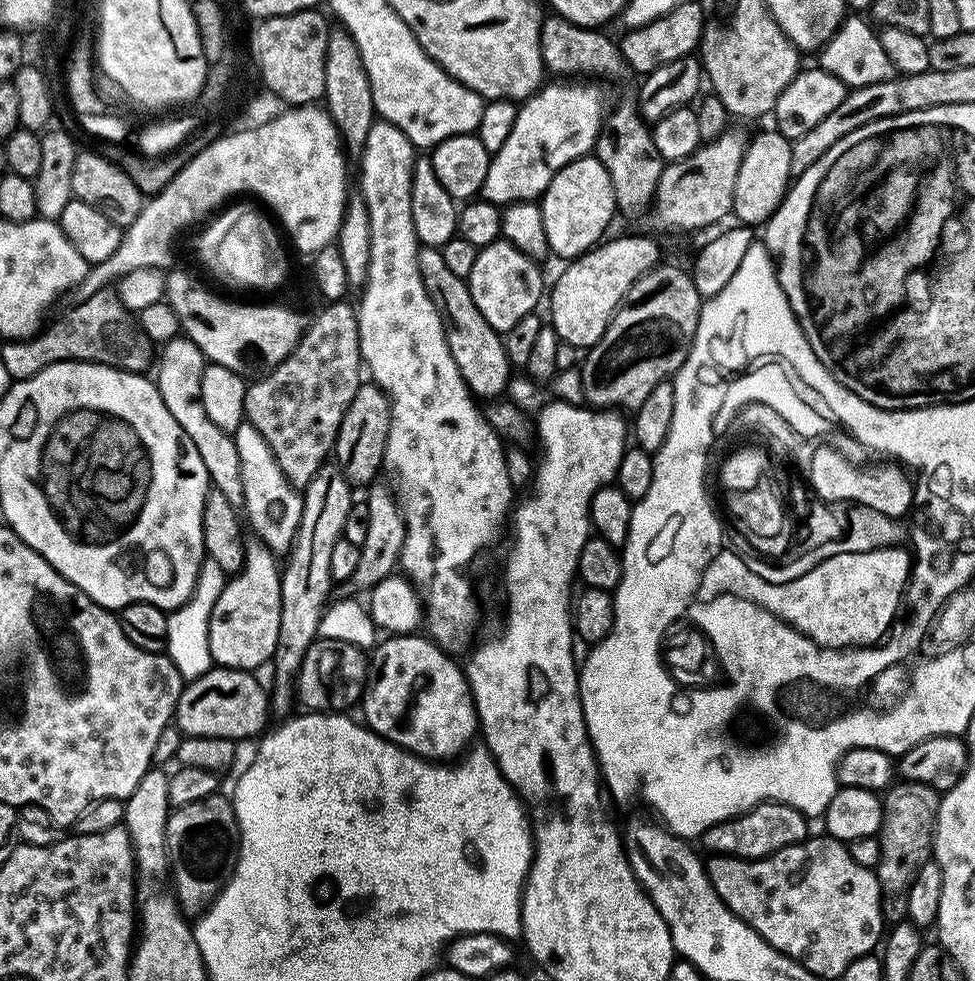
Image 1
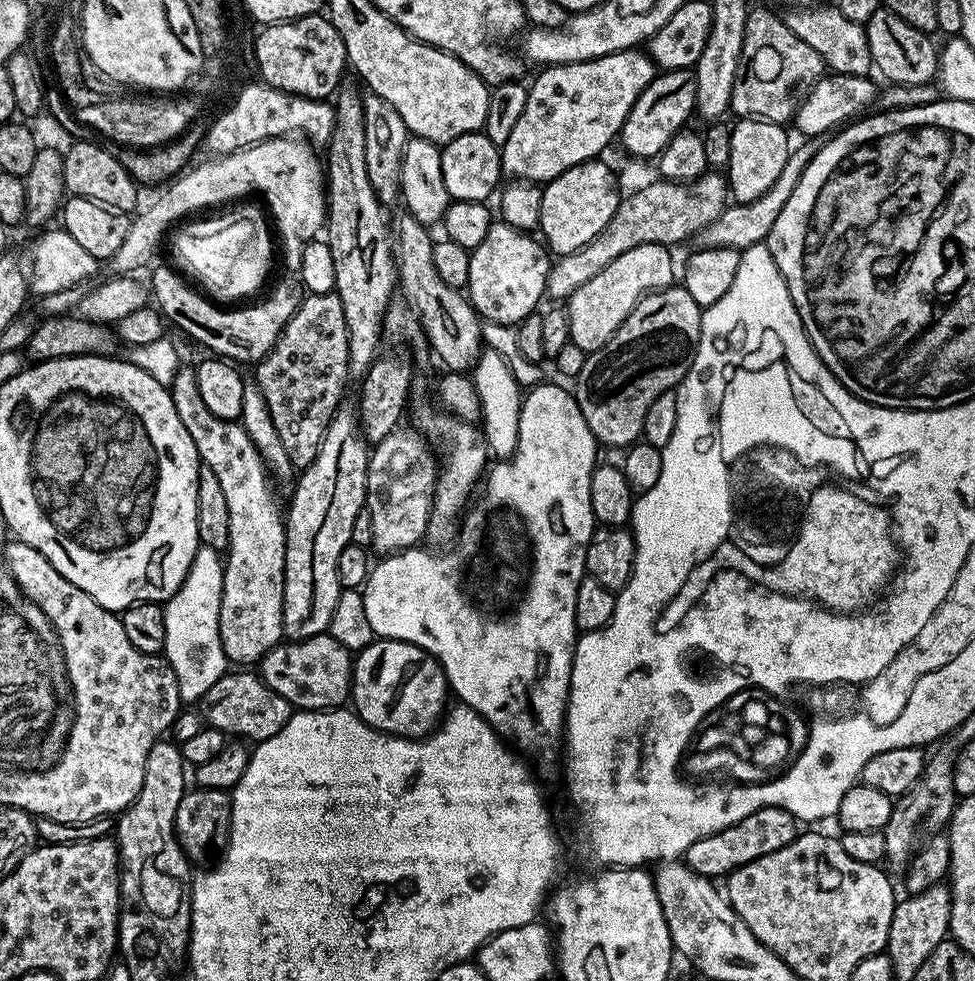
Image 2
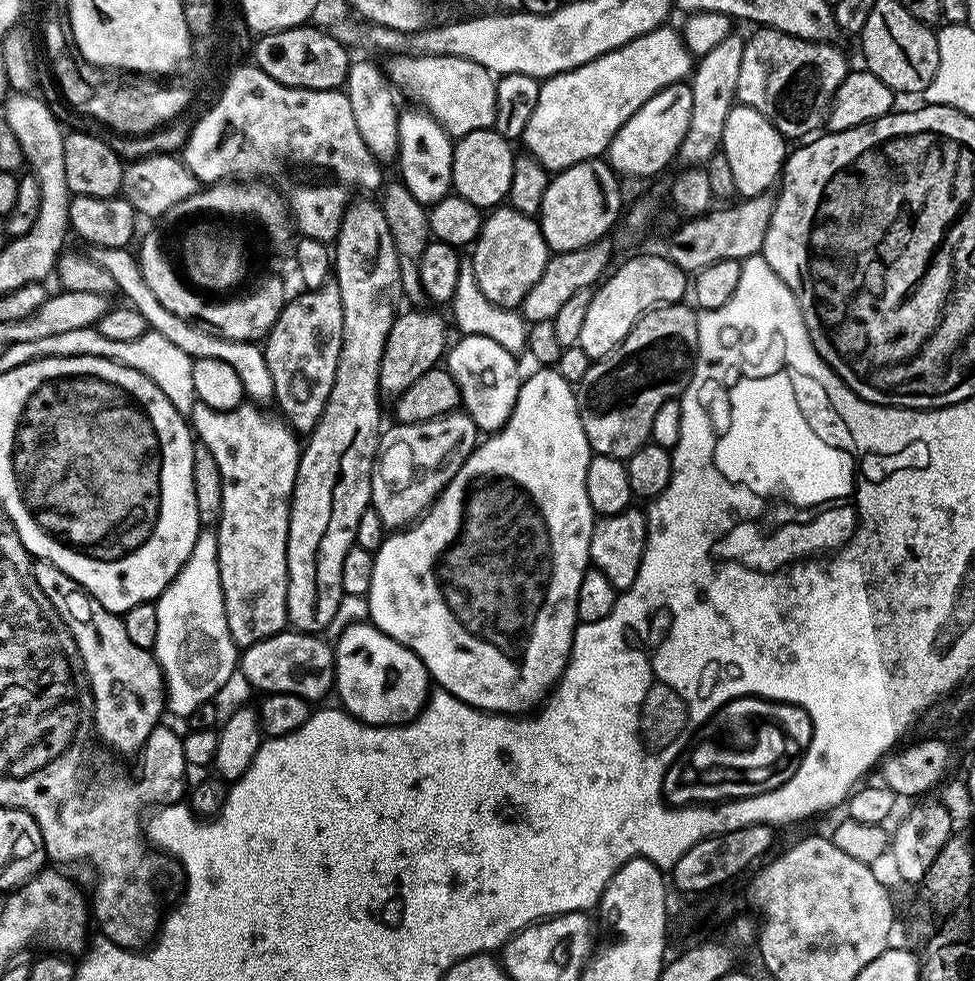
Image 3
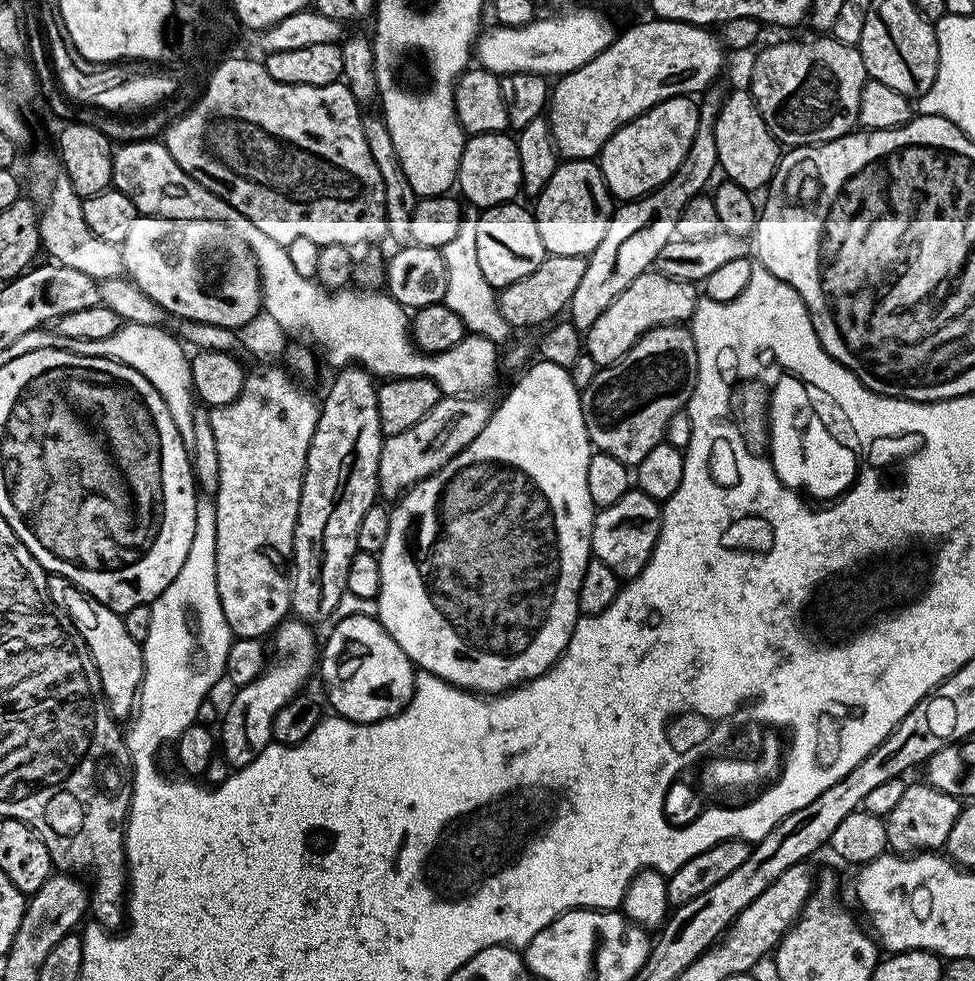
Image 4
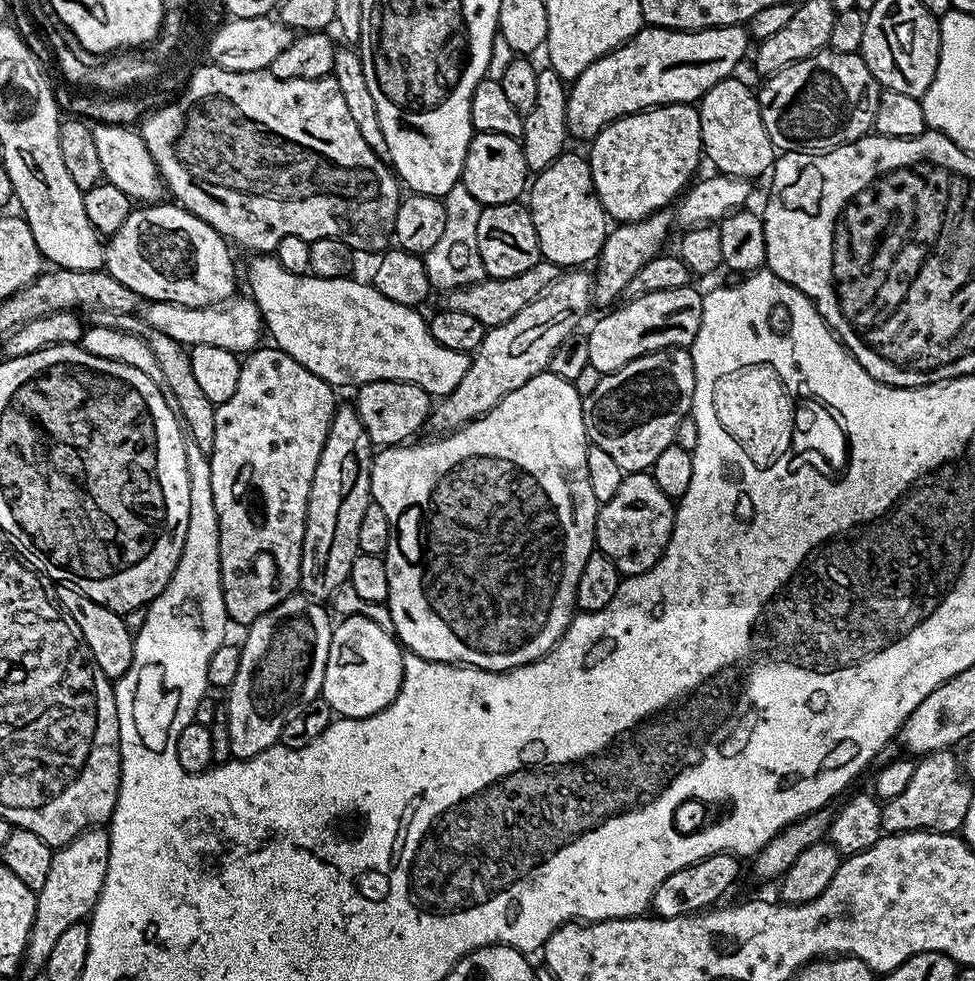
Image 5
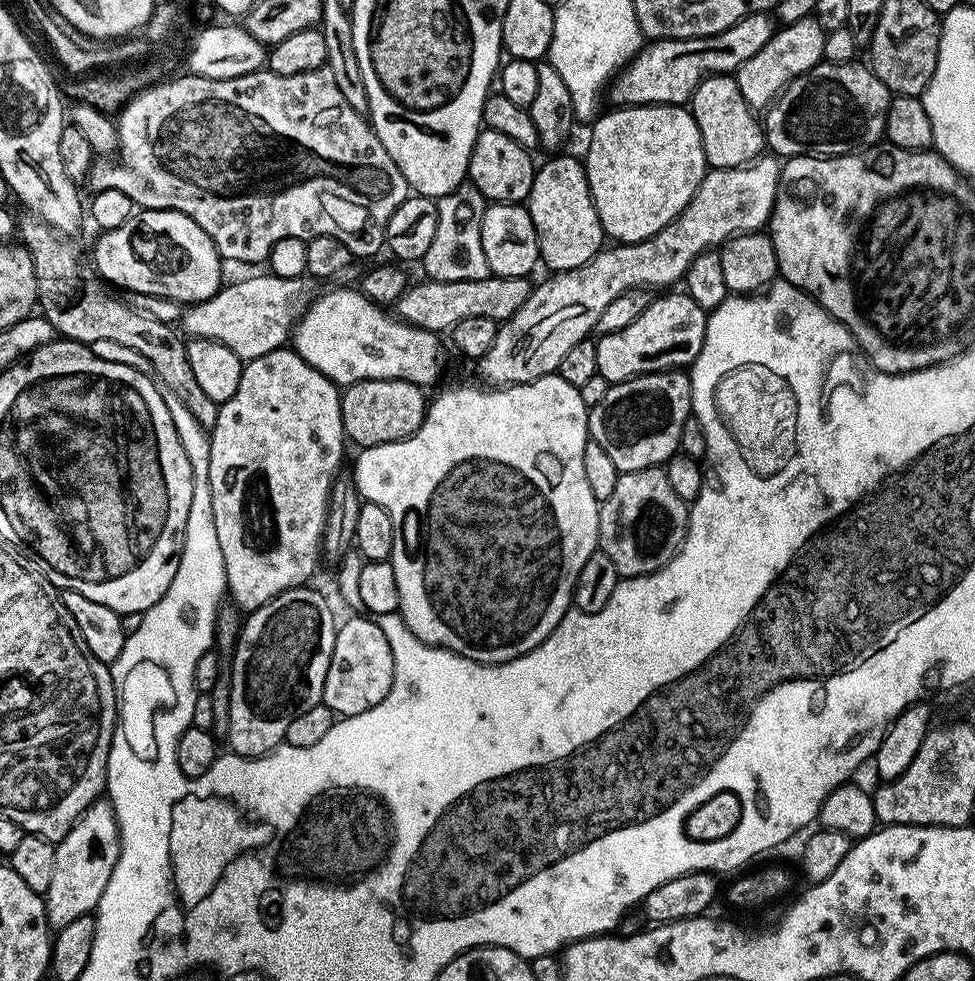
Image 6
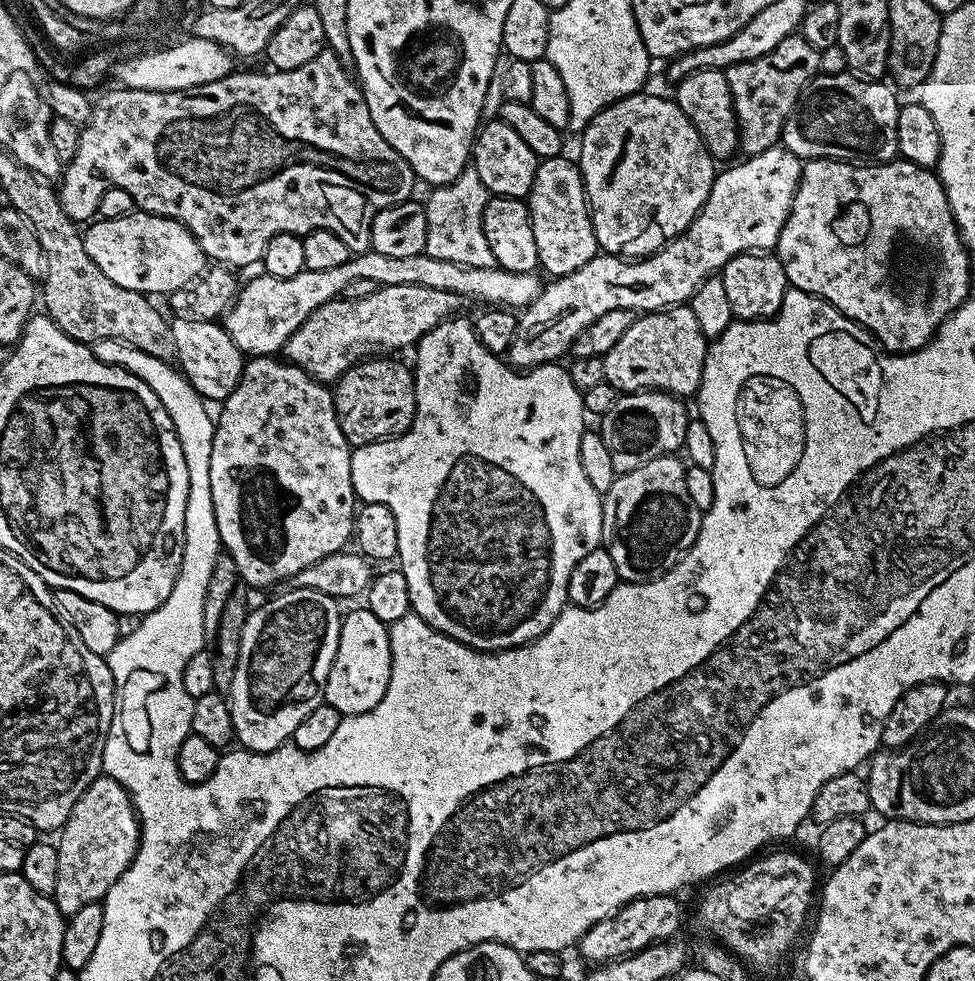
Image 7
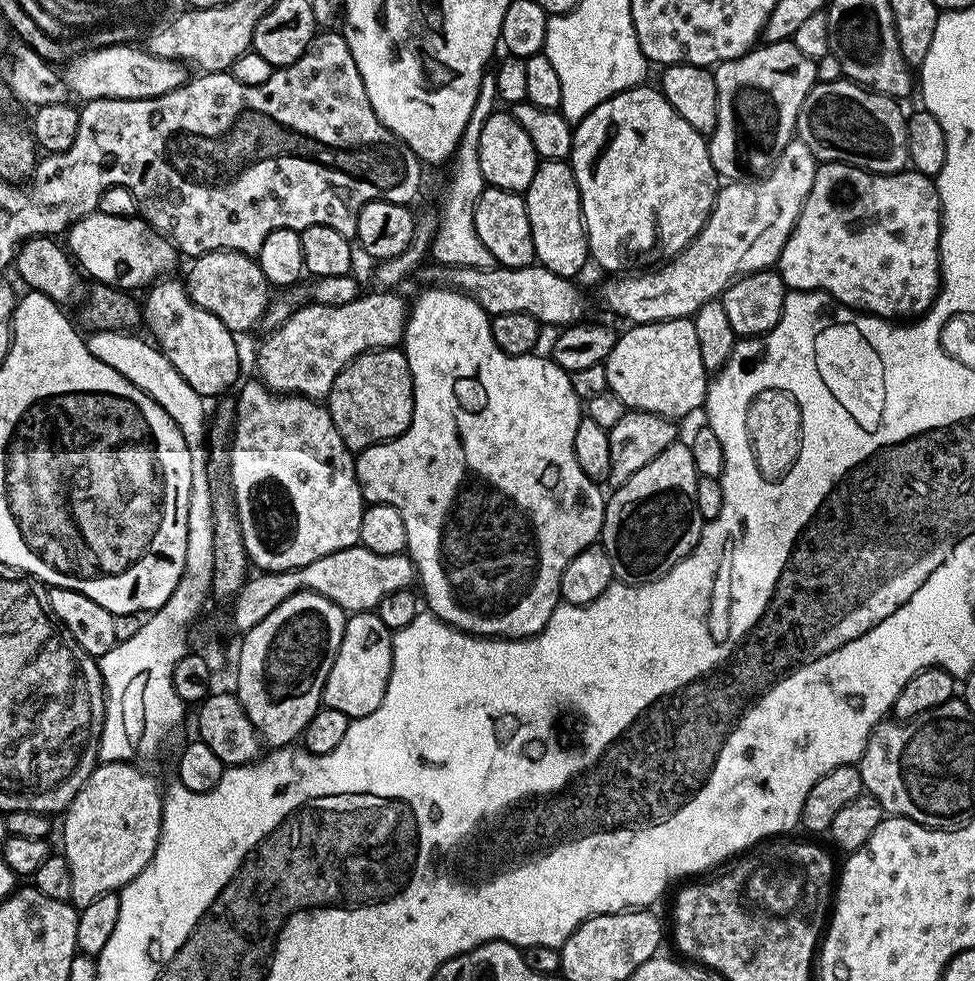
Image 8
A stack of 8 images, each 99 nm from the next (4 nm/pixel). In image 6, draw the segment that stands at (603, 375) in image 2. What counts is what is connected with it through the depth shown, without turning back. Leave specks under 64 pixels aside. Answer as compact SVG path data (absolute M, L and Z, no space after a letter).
M684 370L666 372L647 372L617 384L609 384L602 402L588 409L588 434L591 440L598 442L606 454L610 454L614 466L621 474L634 470L646 470L667 465L670 457L680 452L682 426L686 426L692 410L692 377Z

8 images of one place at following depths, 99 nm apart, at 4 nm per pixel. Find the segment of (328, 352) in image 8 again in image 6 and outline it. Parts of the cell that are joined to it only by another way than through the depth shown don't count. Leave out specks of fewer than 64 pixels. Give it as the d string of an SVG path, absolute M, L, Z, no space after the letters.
M491 274L481 280L466 282L424 278L421 284L413 283L404 289L404 293L396 299L394 312L404 322L437 334L447 333L458 322L462 322L462 318L494 318L503 322L515 314L532 293L534 284L530 281L528 276L510 278Z

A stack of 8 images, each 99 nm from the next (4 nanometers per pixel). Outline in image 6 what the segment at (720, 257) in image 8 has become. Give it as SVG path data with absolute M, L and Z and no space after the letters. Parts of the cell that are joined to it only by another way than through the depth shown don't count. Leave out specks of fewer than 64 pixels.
M761 154L757 160L744 165L743 168L711 169L705 172L700 189L696 191L691 202L684 207L682 214L670 221L665 228L658 230L658 234L637 244L617 243L615 246L605 247L590 262L574 270L549 275L549 280L544 280L541 284L537 283L521 308L500 324L498 334L494 338L494 346L490 346L490 350L486 350L486 354L478 362L481 376L479 379L488 386L507 386L529 384L543 376L553 375L559 369L565 354L576 343L589 339L590 333L596 327L598 317L602 315L602 310L606 310L606 306L610 306L610 302L614 302L618 294L628 292L632 288L664 290L669 286L679 285L684 279L690 262L694 262L698 254L719 249L720 245L731 236L743 232L761 231L772 219L776 191L780 189L781 167L781 161L775 155Z

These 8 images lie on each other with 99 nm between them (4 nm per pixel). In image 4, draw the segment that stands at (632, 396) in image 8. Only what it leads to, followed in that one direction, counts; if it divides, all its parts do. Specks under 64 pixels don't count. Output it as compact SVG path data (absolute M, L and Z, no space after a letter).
M655 270L638 274L638 278L634 278L634 282L630 282L630 286L626 286L626 290L622 290L622 294L618 294L610 306L606 306L598 322L594 322L594 326L590 326L583 337L582 344L587 356L594 358L597 366L615 364L650 329L659 324L684 324L691 321L697 299L698 288L691 280L670 278Z

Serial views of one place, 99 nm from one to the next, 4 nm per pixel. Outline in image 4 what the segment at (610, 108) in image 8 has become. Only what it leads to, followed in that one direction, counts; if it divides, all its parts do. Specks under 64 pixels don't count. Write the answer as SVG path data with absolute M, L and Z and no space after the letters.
M675 96L654 105L648 112L643 112L628 124L623 124L604 143L600 151L598 163L608 191L617 201L627 202L661 188L664 183L682 166L682 158L686 158L686 150L690 150L690 142L694 142L694 134L698 130L700 109L692 96Z

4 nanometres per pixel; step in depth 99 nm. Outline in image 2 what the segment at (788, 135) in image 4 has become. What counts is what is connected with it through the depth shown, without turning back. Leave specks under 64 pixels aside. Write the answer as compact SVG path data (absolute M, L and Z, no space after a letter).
M753 7L746 18L746 38L742 42L740 65L734 78L731 111L737 112L735 115L740 118L759 118L769 120L771 124L787 125L825 72L826 65L818 50L806 46L806 42L791 32L779 15L775 16L764 8Z

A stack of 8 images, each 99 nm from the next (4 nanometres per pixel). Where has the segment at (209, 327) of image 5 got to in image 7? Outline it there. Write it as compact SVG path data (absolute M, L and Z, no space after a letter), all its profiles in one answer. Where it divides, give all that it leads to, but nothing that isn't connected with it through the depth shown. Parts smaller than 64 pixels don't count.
M369 250L353 255L352 259L342 262L342 266L334 266L334 270L305 270L294 278L259 275L237 291L232 309L222 317L222 326L230 334L234 346L248 358L279 353L314 310L337 299L357 278L366 278L378 286L426 286L433 290L450 290L450 294L458 294L469 301L481 300L484 306L509 310L527 308L536 301L542 287L536 272L511 272L499 266L470 268L445 262L442 258L430 258L425 251L414 254L414 258L386 258L386 254Z

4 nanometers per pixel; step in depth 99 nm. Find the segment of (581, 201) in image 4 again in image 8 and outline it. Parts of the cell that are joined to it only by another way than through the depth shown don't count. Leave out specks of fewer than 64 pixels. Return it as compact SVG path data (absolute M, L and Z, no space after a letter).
M540 160L536 165L536 173L530 182L528 191L523 193L524 205L530 218L530 234L534 238L536 260L546 270L559 276L576 278L584 268L584 263L589 263L588 236L584 233L584 215L580 205L580 191L578 182L572 173L572 165L568 160Z

